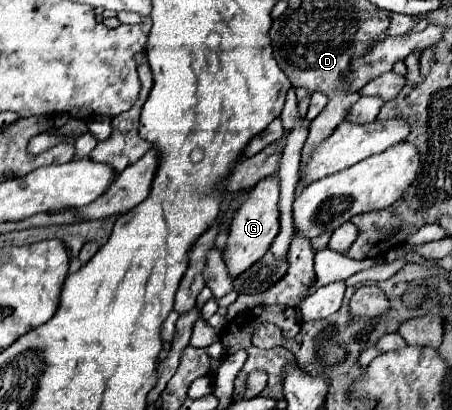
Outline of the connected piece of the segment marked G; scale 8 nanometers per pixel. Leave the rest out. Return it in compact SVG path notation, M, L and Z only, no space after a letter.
M271 175L259 181L247 201L235 211L231 227L229 227L229 239L227 239L227 251L223 255L223 261L229 269L229 275L235 279L239 273L243 273L247 267L251 267L255 261L259 261L271 247L273 239L279 233L279 177Z

